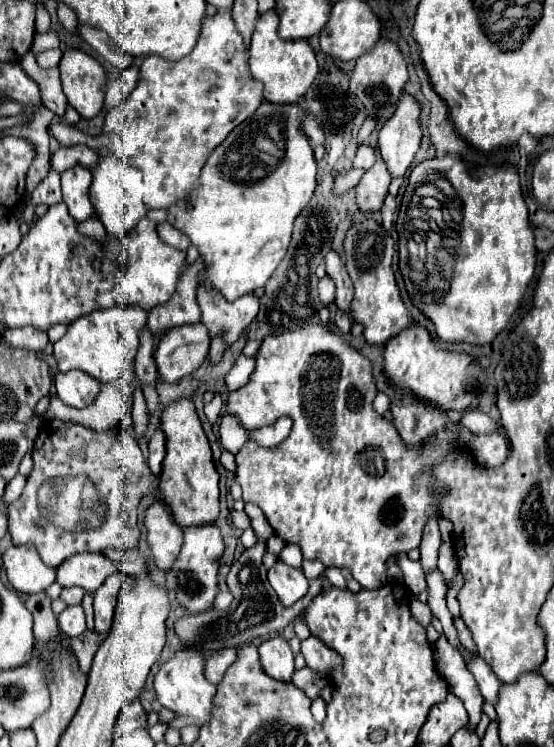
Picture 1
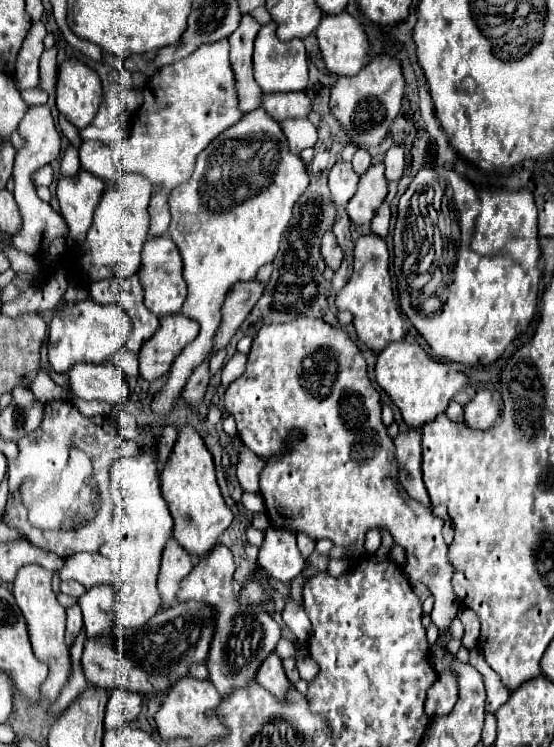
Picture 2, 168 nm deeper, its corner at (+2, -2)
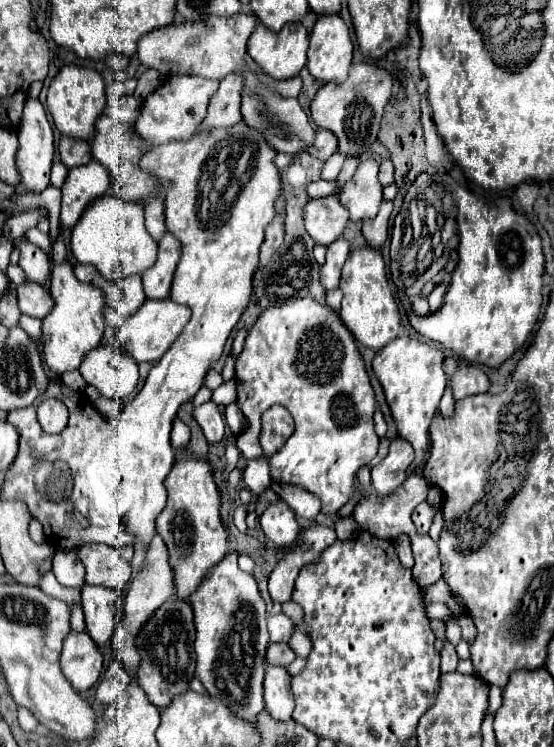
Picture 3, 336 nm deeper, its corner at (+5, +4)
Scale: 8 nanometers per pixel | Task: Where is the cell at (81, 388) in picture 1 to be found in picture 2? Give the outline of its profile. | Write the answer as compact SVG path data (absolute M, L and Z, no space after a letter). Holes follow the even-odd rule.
M113 361L77 363L67 375L73 393L81 399L97 399L111 405L123 405L129 399L129 383Z

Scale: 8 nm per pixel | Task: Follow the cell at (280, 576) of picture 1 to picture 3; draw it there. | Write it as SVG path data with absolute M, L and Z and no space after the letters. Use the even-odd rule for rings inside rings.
M284 501L264 509L260 517L260 527L264 531L264 537L268 537L278 549L294 547L300 535L300 523L294 511Z

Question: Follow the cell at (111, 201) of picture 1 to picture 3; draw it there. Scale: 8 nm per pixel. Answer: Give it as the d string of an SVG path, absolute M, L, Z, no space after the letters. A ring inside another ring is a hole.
M116 195L94 199L82 213L70 235L72 255L82 265L94 265L106 279L122 281L130 275L144 273L156 259L156 241L144 225L144 207L140 201L122 201Z

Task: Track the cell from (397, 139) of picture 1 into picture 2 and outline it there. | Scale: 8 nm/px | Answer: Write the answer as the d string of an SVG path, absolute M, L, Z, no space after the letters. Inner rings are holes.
M393 145L385 155L385 177L387 181L399 181L405 169L405 149L401 145Z

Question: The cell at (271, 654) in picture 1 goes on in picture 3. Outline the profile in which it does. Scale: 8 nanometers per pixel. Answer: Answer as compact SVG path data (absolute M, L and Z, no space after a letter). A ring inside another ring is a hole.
M268 665L266 667L266 677L264 677L264 701L266 701L266 711L274 719L290 719L294 711L294 697L290 689L290 673L286 667L278 665Z

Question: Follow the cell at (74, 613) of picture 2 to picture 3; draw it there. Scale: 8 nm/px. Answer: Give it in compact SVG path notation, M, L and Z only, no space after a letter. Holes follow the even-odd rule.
M70 629L70 633L64 639L60 665L70 685L76 691L86 691L100 677L102 655L98 653L94 641L86 631Z

